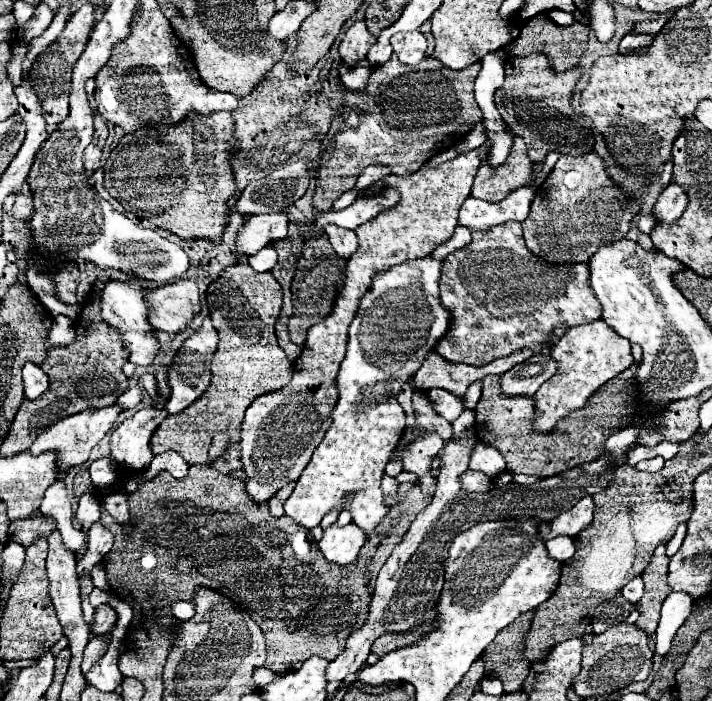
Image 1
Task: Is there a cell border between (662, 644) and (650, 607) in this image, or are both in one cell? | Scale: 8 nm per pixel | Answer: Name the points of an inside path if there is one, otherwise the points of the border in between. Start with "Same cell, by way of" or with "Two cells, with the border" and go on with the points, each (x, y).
Two cells, with the border (652, 638), (655, 636), (656, 630), (658, 629), (658, 624), (661, 618), (661, 609), (664, 600), (673, 591)

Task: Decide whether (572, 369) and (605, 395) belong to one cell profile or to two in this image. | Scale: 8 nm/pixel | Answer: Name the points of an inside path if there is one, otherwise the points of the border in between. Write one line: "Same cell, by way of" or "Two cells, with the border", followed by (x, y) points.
Two cells, with the border (567, 416), (574, 412), (574, 410), (583, 408), (588, 398), (600, 386), (606, 384), (608, 380), (615, 378), (620, 372), (627, 370), (631, 365)

